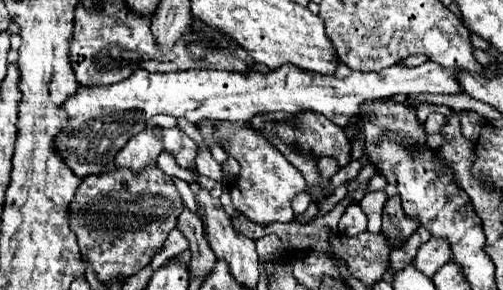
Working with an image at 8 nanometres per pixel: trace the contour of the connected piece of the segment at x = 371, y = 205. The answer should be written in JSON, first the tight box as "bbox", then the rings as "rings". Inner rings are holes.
{"bbox":[359,191,388,233],"rings":[[[375,191],[367,193],[360,201],[359,206],[369,219],[368,231],[381,233],[382,212],[387,200],[388,197],[384,191]]]}

